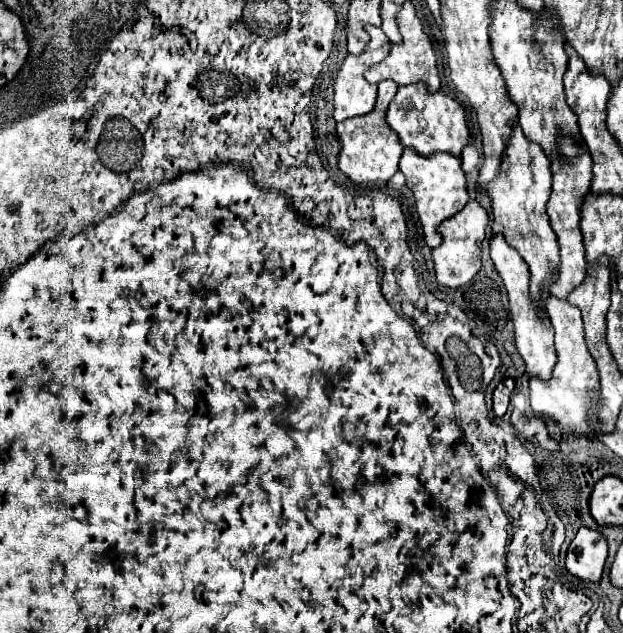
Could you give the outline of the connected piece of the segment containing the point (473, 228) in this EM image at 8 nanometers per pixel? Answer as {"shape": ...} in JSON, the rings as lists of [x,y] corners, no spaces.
{"shape":[[[469,201],[457,215],[453,215],[441,223],[439,233],[443,235],[443,243],[437,249],[433,249],[435,275],[441,285],[461,287],[461,285],[467,285],[479,273],[479,269],[481,269],[481,243],[485,239],[487,223],[489,223],[489,215],[477,201]]]}

